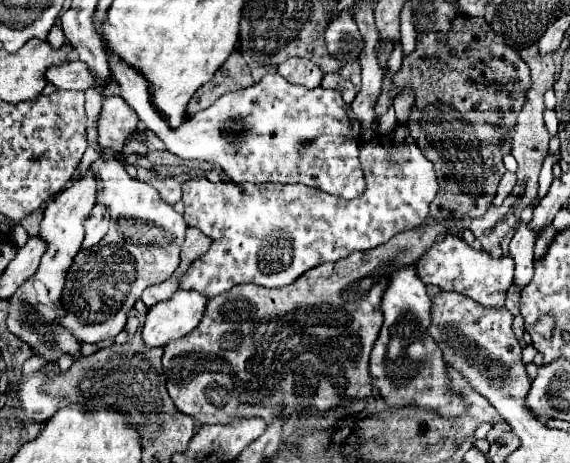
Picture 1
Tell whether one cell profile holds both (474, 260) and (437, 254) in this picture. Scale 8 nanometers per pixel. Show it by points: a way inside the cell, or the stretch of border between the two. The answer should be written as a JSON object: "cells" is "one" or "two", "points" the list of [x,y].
{"cells":"one","points":[[455,258]]}

